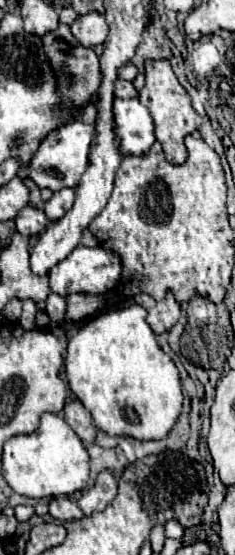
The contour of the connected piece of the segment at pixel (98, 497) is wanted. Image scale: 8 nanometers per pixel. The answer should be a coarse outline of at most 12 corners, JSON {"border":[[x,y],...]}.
{"border":[[112,470],[78,498],[84,514],[104,510],[118,492]]}

